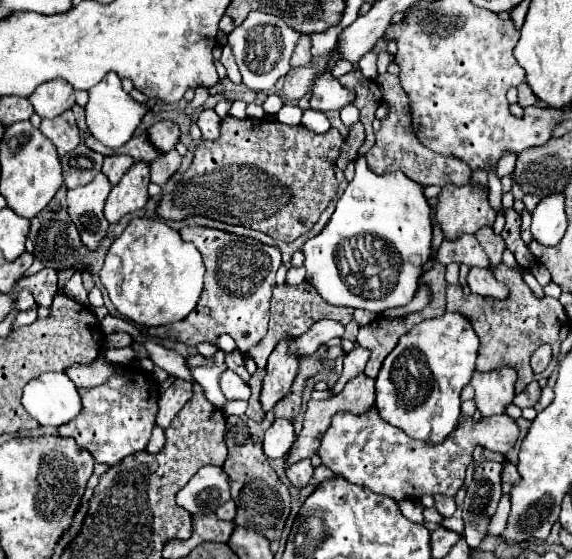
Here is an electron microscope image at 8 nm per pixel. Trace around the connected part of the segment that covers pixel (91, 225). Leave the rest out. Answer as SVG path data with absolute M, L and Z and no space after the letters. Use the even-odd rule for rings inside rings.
M99 172L89 184L67 190L69 216L79 228L81 240L89 248L97 248L99 240L105 236L109 228L109 222L103 214L109 192L111 192L111 184L103 172Z

